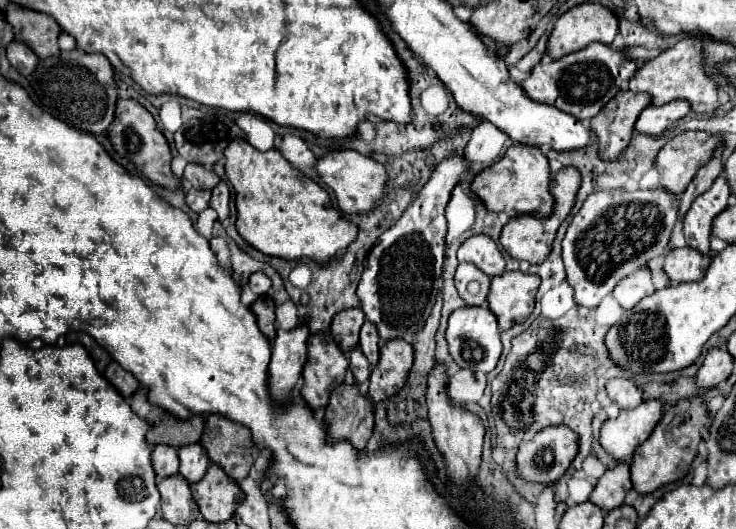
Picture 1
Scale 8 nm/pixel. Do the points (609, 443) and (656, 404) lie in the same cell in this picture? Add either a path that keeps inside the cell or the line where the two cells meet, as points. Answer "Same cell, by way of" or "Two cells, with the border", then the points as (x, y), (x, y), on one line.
Same cell, by way of (631, 429)

